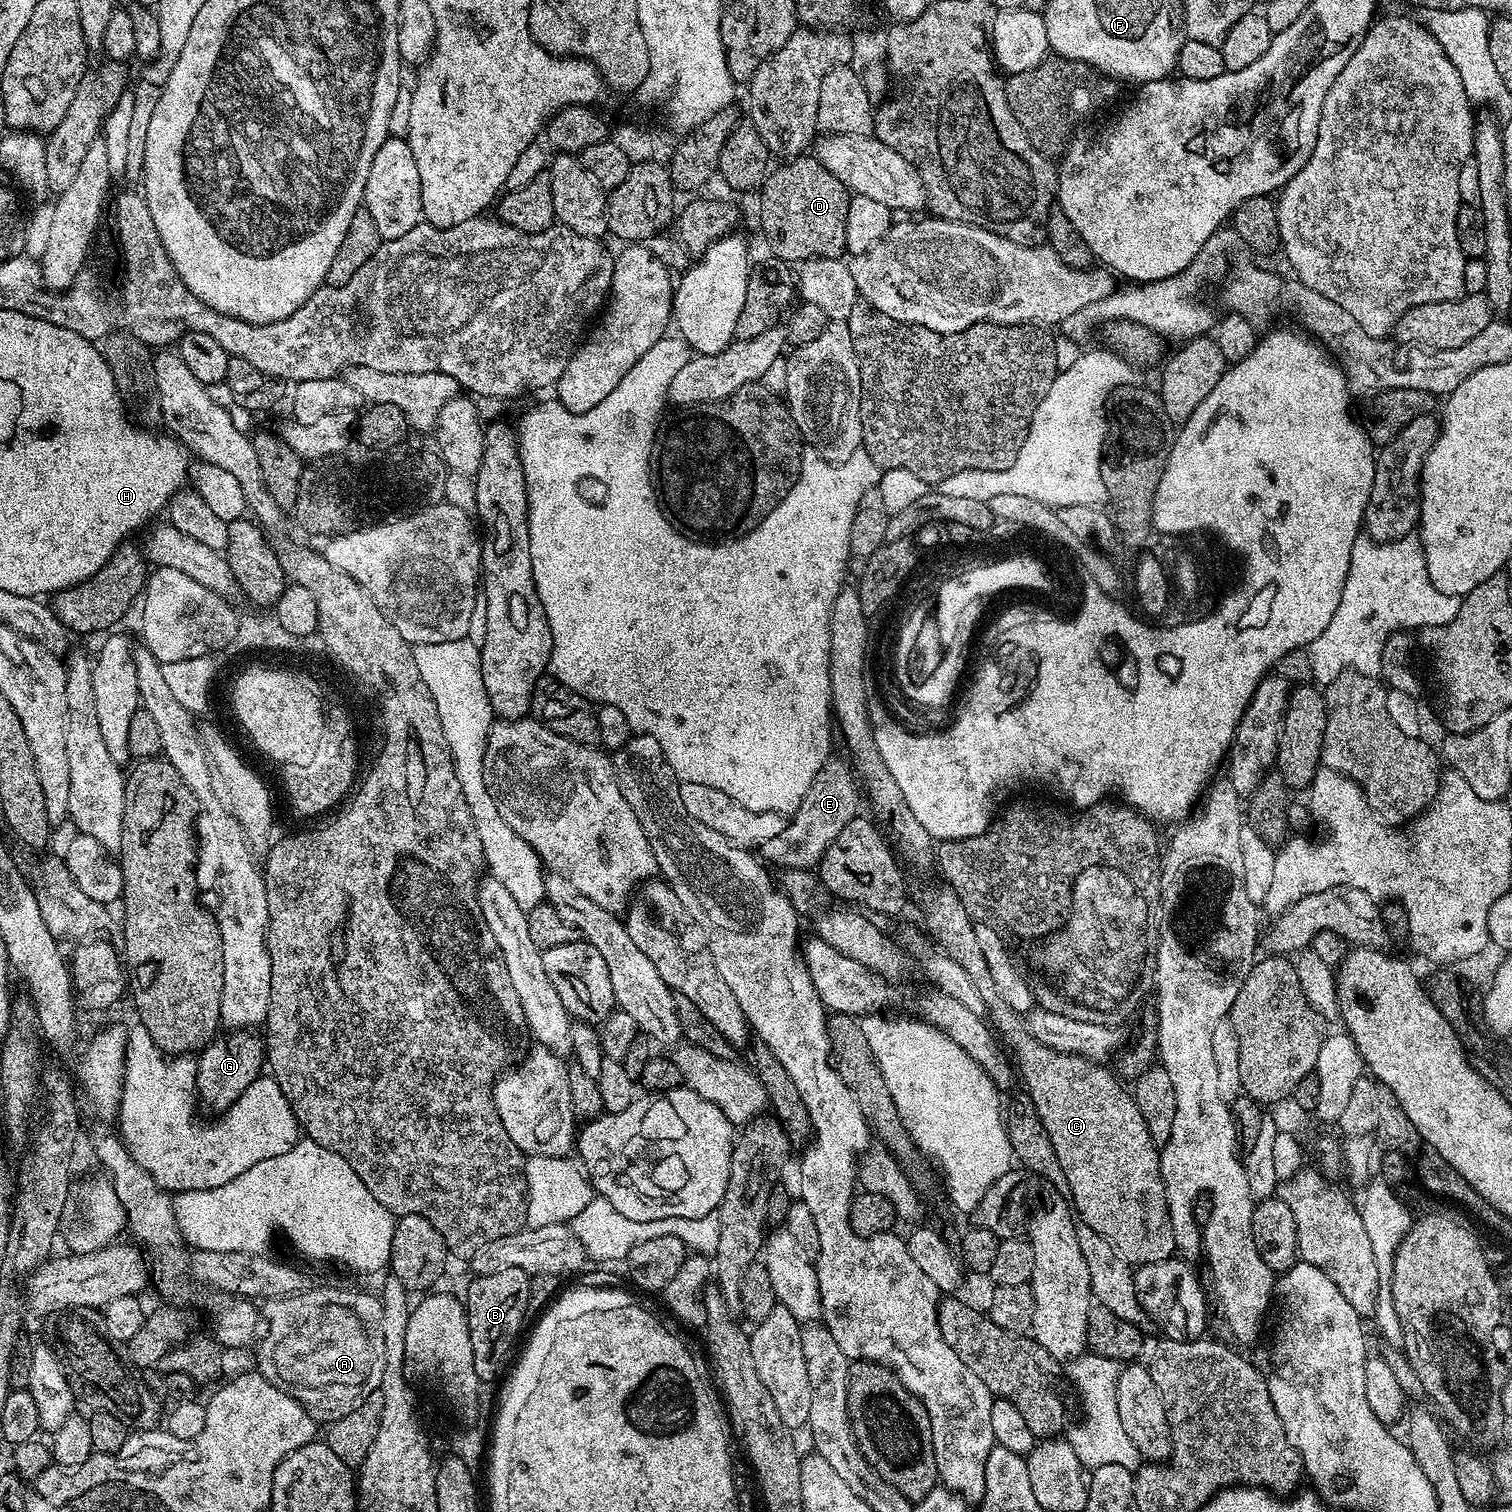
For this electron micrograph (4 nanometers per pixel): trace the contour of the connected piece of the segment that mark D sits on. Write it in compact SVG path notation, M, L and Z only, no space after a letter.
M801 154L789 159L781 168L773 167L758 189L760 196L760 228L764 231L764 240L773 257L789 262L813 260L815 256L840 258L846 252L846 210L850 193L848 187L812 154Z

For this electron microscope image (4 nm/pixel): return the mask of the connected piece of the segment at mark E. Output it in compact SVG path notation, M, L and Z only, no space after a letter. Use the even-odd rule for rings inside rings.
M847 759L840 760L836 764L836 776L821 774L814 778L810 790L806 790L806 798L802 798L795 812L791 813L790 819L785 823L782 834L770 838L770 842L762 842L758 849L761 861L769 865L777 864L777 869L807 868L815 869L820 860L830 850L830 842L838 838L838 833L858 814L856 808L860 804L861 789L858 786L854 768ZM852 774L854 777L852 777ZM772 863L772 864L771 864Z

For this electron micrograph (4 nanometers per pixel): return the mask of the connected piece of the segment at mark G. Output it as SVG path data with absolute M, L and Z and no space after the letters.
M232 1030L228 1037L217 1038L199 1053L196 1060L196 1094L201 1105L204 1104L219 1114L227 1110L255 1080L259 1080L266 1064L266 1044L256 1037L252 1030Z

